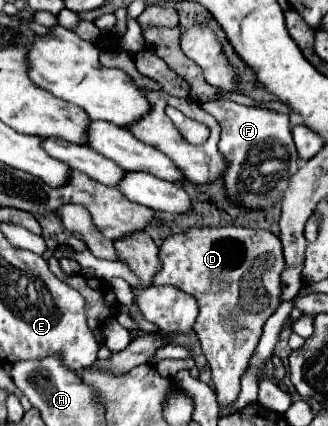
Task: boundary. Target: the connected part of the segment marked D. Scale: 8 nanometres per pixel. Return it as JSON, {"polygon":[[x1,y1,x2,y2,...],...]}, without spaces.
{"polygon":[[205,227,171,235,159,249,163,269,155,285,173,285,191,293,199,303,193,331,201,339,203,353,211,365,221,407,231,405,239,395,241,375,259,343,265,321,281,305,283,249,277,235,245,227]]}

